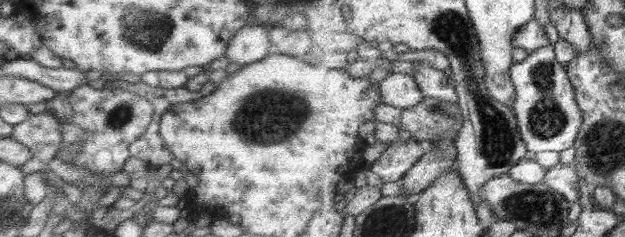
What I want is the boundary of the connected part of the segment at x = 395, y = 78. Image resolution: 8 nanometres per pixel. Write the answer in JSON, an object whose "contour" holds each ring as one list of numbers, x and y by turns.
{"contour":[[391,72,379,85,383,102,401,109,418,106,425,100,425,94,412,74]]}

